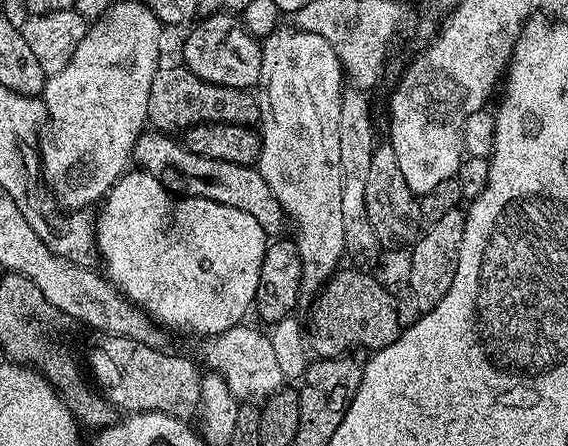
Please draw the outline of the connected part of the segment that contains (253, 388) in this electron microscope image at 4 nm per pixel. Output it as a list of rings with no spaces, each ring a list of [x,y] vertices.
[[[247,323],[233,325],[228,331],[215,333],[206,345],[206,361],[213,372],[219,373],[228,383],[232,395],[241,402],[261,403],[284,385],[276,354],[265,332],[253,329]]]

